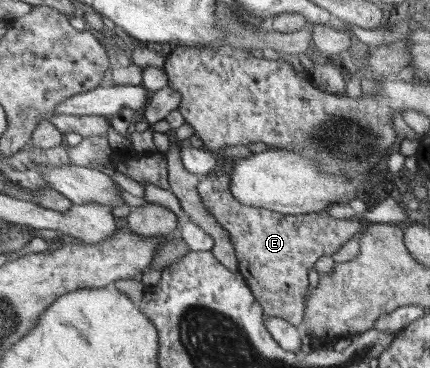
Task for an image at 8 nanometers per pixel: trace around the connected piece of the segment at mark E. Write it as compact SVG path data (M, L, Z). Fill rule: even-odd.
M223 169L201 177L198 193L202 197L202 202L211 215L229 232L232 244L236 249L239 272L245 277L256 300L262 305L266 317L280 317L290 324L298 326L303 321L305 313L306 303L303 296L309 292L308 272L314 268L314 264L318 262L320 256L332 256L334 252L338 252L345 242L366 227L367 222L352 218L336 219L330 216L326 210L307 215L283 215L270 209L246 206L230 192L230 181L231 174L224 172Z

